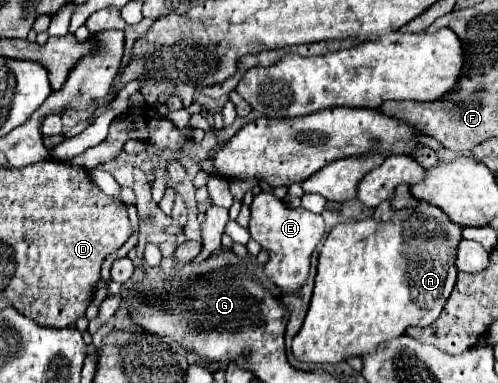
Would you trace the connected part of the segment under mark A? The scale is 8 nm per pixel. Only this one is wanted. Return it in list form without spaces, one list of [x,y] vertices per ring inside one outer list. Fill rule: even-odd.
[[[420,202],[418,208],[404,208],[394,214],[386,224],[378,224],[372,218],[336,224],[318,256],[318,274],[314,284],[312,302],[300,332],[292,340],[292,354],[300,362],[342,362],[352,356],[374,354],[380,344],[390,342],[406,332],[410,326],[430,326],[442,312],[454,284],[456,266],[454,250],[462,238],[462,228],[454,226],[442,210]]]

